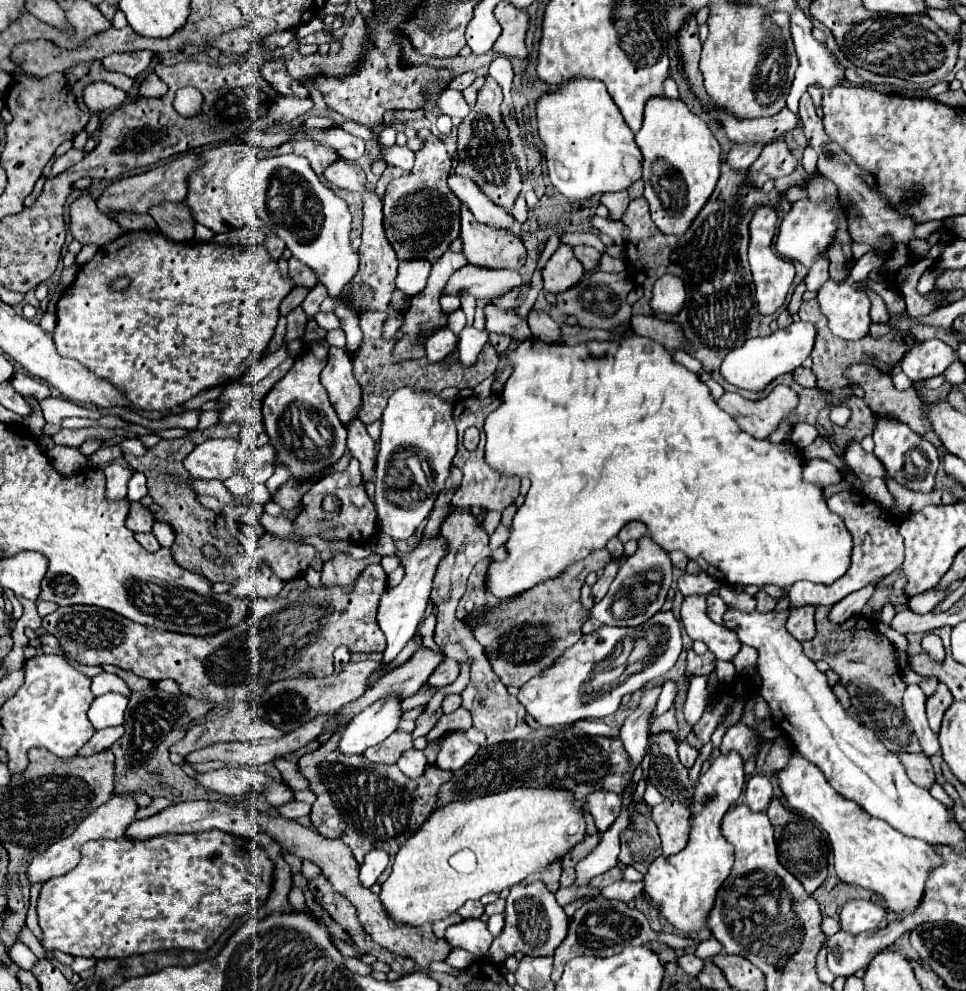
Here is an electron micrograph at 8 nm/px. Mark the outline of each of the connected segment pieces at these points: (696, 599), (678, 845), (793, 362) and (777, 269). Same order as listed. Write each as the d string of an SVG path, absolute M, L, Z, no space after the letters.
M686 596L680 616L688 636L692 640L702 640L716 658L732 660L738 654L742 646L738 642L738 636L732 630L718 626L708 618L704 596Z
M664 800L652 808L652 820L656 822L660 832L664 856L676 854L686 846L686 838L690 832L688 814L688 806L670 800Z
M802 320L792 322L788 330L778 328L766 338L750 338L742 346L730 350L730 354L722 362L720 372L730 384L738 388L746 388L754 392L764 390L766 384L772 382L776 376L784 372L794 372L810 356L814 338L816 338L816 326L812 322L802 322Z
M764 204L754 210L754 216L750 220L750 248L748 248L748 260L750 268L754 274L754 284L756 284L756 300L758 300L758 310L762 316L774 314L786 300L788 288L791 287L794 276L795 266L792 261L780 258L774 248L772 248L772 236L774 228L778 222L778 210L776 206Z

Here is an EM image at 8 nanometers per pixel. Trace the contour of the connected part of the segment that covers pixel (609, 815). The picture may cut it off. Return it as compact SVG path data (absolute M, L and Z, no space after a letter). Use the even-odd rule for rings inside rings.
M594 792L586 798L586 810L592 814L598 832L604 832L620 814L622 798L614 792Z

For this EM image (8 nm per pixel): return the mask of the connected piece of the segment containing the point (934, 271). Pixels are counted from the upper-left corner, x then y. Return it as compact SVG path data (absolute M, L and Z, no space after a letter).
M934 266L927 270L919 279L917 291L925 292L925 294L931 292L934 289L934 284L936 282L938 274L941 274L943 271L944 270L942 270L942 268L940 268L939 266Z

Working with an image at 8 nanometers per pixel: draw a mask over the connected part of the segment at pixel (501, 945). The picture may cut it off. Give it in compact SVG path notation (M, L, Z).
M536 880L532 884L514 886L510 890L510 896L506 898L506 912L504 914L506 914L504 930L500 936L494 938L494 942L488 950L488 958L492 962L502 962L504 956L512 956L516 952L522 952L526 956L552 956L554 950L566 938L568 916L564 914L562 906L558 906L558 902L554 900L554 894L540 880Z

